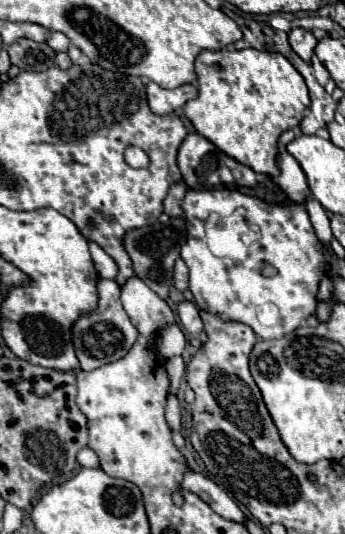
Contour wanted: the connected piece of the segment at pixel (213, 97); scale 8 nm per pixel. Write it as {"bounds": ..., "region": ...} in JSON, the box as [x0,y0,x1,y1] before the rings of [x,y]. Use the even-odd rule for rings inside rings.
{"bounds":[184,49,310,177],"region":[[[258,49],[202,51],[194,61],[194,69],[198,75],[198,97],[184,105],[184,115],[190,119],[194,129],[238,163],[250,167],[256,173],[276,177],[280,173],[276,163],[278,137],[284,131],[300,125],[304,109],[310,105],[308,89],[302,75],[292,67],[292,63],[284,55]]]}

